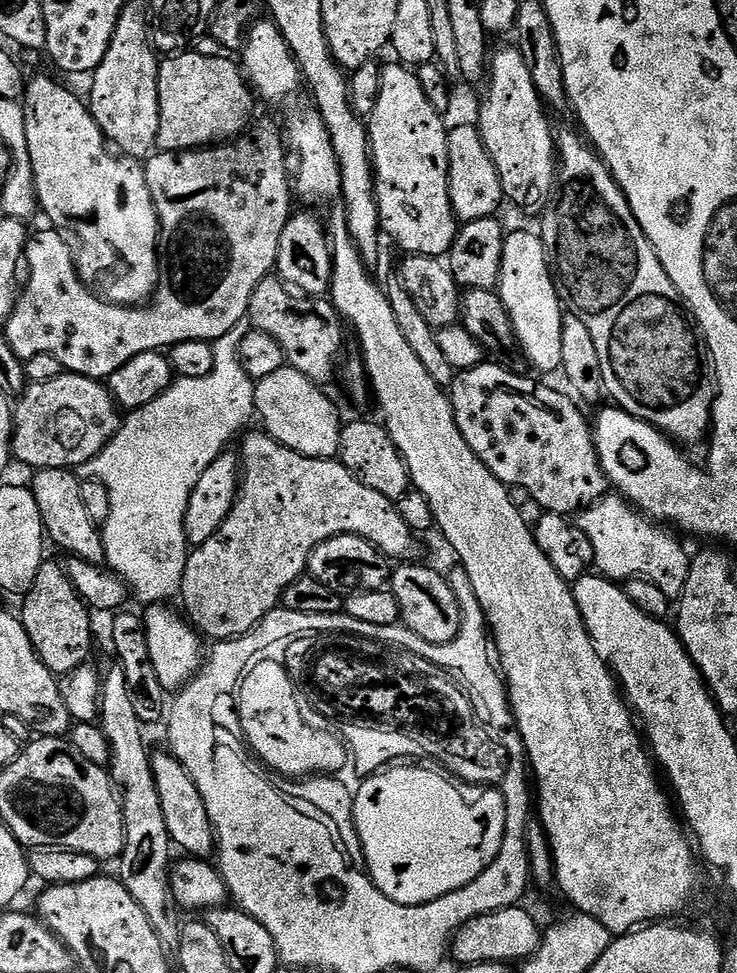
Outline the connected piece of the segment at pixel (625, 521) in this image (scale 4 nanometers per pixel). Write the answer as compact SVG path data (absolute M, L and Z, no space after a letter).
M608 494L596 504L590 505L579 513L576 518L577 526L590 538L594 568L599 575L613 582L627 582L634 579L649 580L666 594L670 602L679 601L682 590L686 590L686 574L690 574L690 552L687 552L674 537L667 527L653 522L643 512L632 507L623 496Z

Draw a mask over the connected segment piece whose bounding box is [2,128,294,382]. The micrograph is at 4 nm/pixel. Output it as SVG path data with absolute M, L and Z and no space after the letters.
M260 128L257 132L252 131L245 131L231 142L221 143L219 146L202 147L199 150L179 152L157 151L155 154L147 157L146 163L143 165L144 177L150 186L150 194L156 207L156 217L160 223L160 243L158 248L162 253L158 260L156 290L152 293L150 303L147 306L110 304L108 301L102 300L99 296L95 295L92 289L87 288L80 281L80 275L76 272L73 245L68 245L63 240L65 237L59 231L51 230L52 232L40 232L37 236L36 233L29 235L28 245L24 247L22 257L26 268L28 264L28 281L25 284L23 281L22 291L17 295L14 310L10 314L7 324L3 325L2 328L2 335L6 338L10 350L14 352L19 360L29 360L30 358L34 358L34 354L50 354L53 358L58 358L63 371L73 372L91 380L104 382L114 374L114 370L126 366L126 362L130 362L130 358L134 358L138 354L146 354L147 352L155 352L157 350L171 350L174 345L181 344L182 342L194 342L195 340L215 342L218 338L222 338L227 331L234 330L234 326L238 325L240 320L247 317L250 298L258 286L258 282L266 279L273 269L275 269L276 259L278 258L278 238L282 238L282 230L286 226L288 217L293 215L294 212L294 207L292 208L294 184L290 179L289 161L288 164L284 161L286 148L282 143L281 133L277 129L275 132L272 128Z

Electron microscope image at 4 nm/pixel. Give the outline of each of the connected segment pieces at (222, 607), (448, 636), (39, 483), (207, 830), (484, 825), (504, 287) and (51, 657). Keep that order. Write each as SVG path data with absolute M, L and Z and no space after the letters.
M264 430L252 432L240 444L240 452L238 451L238 459L240 461L240 486L236 493L236 501L230 510L230 514L222 522L222 526L218 526L218 530L210 538L206 538L206 542L195 545L188 553L188 561L182 565L181 574L178 576L178 596L184 599L183 611L186 613L187 619L190 621L197 633L206 635L212 639L212 642L223 642L226 640L236 640L240 636L245 636L247 632L252 632L269 616L271 612L275 612L282 594L286 590L286 586L290 586L290 582L294 582L300 576L305 575L308 570L308 559L312 551L322 542L326 542L335 536L360 536L363 540L369 540L379 552L391 558L396 562L408 562L413 559L412 556L416 552L416 544L418 548L417 537L410 530L410 526L406 526L406 522L402 522L402 514L398 514L396 509L396 501L386 498L386 494L378 494L378 490L370 490L370 486L366 486L359 478L350 470L346 470L346 466L340 463L339 459L320 459L318 457L304 457L294 450L288 449L286 446L278 443L274 437L269 436Z
M408 562L391 573L390 590L398 598L400 619L407 631L431 644L449 644L460 629L460 597L457 589L448 585L449 577L436 573L423 563Z
M41 468L30 481L30 489L41 514L41 522L49 541L52 540L60 548L65 548L69 557L85 560L91 564L103 565L104 538L98 531L98 526L86 514L86 505L82 503L81 477L75 471L67 468Z
M153 751L151 758L154 786L158 786L158 798L162 802L162 818L166 818L168 839L179 851L180 848L184 851L185 857L211 857L216 852L216 832L212 828L210 814L206 814L202 794L198 794L198 786L194 786L194 778L190 778L182 762L178 762L178 758L171 751L163 751Z
M399 772L396 777L397 779L394 781L371 779L367 783L367 787L364 787L364 792L360 793L360 804L356 809L356 820L360 820L360 836L364 836L364 848L368 848L368 860L372 860L372 876L376 876L376 884L380 884L380 888L384 888L384 892L388 892L387 896L396 896L396 900L404 900L404 904L420 906L420 900L429 904L440 898L440 892L451 896L452 893L476 883L482 873L494 862L494 858L498 858L498 854L502 850L506 830L504 796L484 796L482 803L476 804L476 808L464 808L464 804L460 804L460 796L456 796L456 792L452 792L452 788L448 788L448 784L444 784L444 780L432 780L429 783L428 772L418 774L416 772Z
M509 231L505 235L498 291L523 359L529 360L540 372L559 373L562 362L562 326L566 312L552 281L552 272L548 269L544 244L535 231Z
M52 558L45 559L34 579L33 588L23 595L22 603L24 609L18 612L20 620L38 658L52 671L53 676L59 678L89 663L94 616L78 590L74 590L74 582L70 582L63 563L55 564Z

